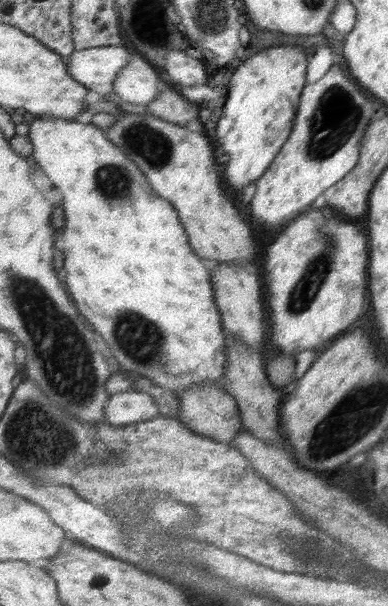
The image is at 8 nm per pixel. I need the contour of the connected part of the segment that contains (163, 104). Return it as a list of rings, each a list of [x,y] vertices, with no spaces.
[[[161,91],[147,107],[148,113],[153,117],[181,126],[189,125],[189,121],[193,121],[195,117],[203,119],[203,115],[197,113],[195,103],[190,102],[185,96],[181,97],[181,94],[175,91]]]

